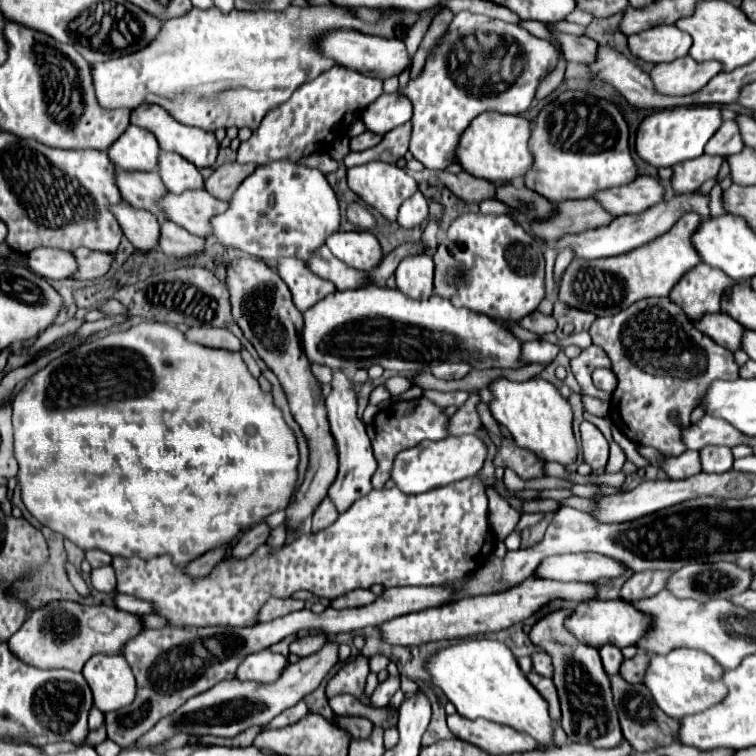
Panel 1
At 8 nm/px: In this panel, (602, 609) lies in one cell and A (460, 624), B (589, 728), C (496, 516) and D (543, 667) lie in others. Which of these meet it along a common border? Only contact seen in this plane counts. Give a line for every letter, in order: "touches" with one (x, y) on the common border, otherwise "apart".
A: touches (586, 601)
B: touches (575, 637)
C: apart
D: apart

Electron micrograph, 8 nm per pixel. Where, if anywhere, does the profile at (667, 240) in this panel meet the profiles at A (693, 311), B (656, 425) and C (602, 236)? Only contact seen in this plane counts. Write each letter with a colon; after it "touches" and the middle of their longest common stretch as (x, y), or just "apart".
A: touches (682, 277)
B: touches (631, 304)
C: touches (644, 243)

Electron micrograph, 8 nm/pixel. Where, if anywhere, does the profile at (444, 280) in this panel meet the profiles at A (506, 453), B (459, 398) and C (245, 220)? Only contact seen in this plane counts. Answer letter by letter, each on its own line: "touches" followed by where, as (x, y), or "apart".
A: apart
B: apart
C: apart

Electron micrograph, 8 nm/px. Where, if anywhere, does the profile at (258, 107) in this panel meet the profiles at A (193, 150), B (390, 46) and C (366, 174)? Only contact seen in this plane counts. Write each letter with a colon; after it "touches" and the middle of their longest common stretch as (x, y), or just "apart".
A: touches (173, 117)
B: touches (355, 31)
C: apart

